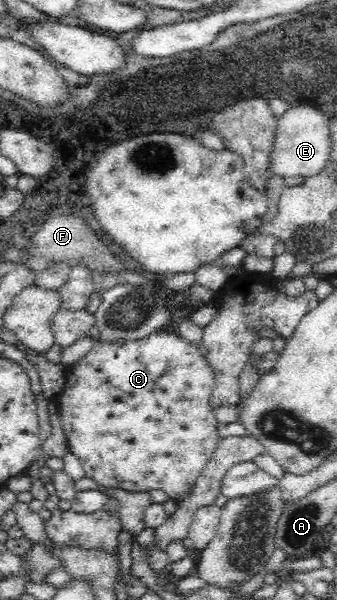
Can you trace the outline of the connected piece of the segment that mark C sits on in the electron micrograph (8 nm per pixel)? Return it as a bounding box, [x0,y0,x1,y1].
[55,332,219,502]

